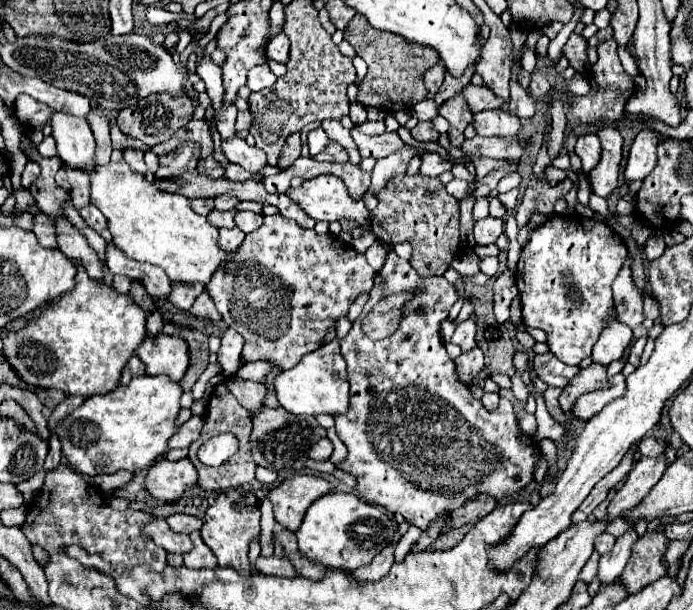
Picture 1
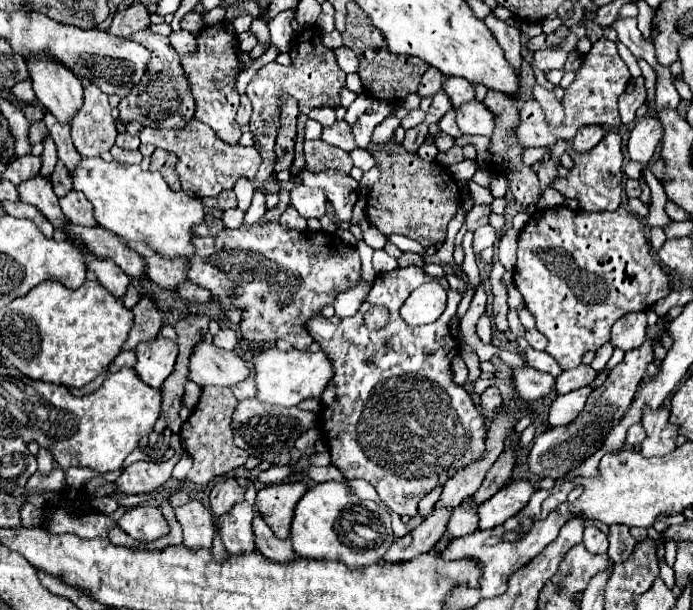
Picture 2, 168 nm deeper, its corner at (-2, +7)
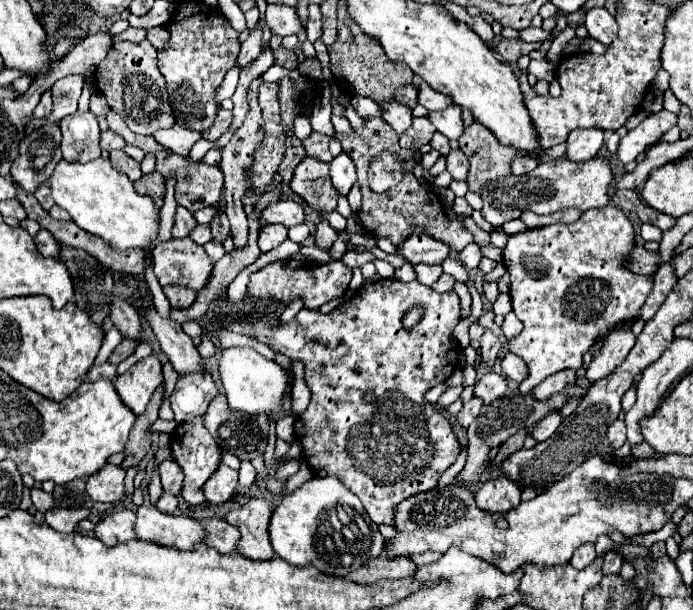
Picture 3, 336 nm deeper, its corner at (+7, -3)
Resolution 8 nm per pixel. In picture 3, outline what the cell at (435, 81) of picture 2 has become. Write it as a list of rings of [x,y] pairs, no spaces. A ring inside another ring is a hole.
[[[413,84],[401,86],[401,88],[397,88],[397,92],[395,92],[393,98],[395,98],[397,102],[405,104],[407,108],[415,108],[415,106],[417,106],[417,88],[415,88]]]

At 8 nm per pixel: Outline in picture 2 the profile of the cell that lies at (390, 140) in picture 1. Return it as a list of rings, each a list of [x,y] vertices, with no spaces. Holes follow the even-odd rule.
[[[340,120],[340,122],[336,122],[334,126],[324,128],[322,140],[324,140],[324,142],[330,142],[332,146],[338,146],[338,148],[342,148],[342,150],[346,150],[346,152],[354,150],[352,126],[350,126],[346,120]]]

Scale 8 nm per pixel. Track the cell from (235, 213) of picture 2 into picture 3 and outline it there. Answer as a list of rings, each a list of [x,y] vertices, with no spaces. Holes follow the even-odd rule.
[[[197,224],[197,228],[193,228],[193,232],[189,236],[191,236],[193,242],[197,242],[197,244],[203,246],[205,242],[211,240],[211,230],[209,230],[207,224]]]

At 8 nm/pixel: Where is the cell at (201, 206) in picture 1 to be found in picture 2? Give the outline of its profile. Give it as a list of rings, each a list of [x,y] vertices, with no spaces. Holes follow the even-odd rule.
[[[232,190],[228,192],[222,192],[220,196],[216,198],[202,198],[202,204],[206,208],[220,208],[220,210],[228,210],[228,208],[234,208],[236,206],[236,196]]]

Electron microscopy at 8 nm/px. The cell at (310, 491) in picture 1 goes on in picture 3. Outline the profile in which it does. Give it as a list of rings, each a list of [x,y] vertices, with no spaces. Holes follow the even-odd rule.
[[[253,498],[245,506],[235,508],[225,516],[225,520],[241,532],[241,544],[237,544],[237,552],[243,554],[245,558],[253,560],[273,558],[273,548],[267,532],[271,512],[273,512],[271,502]]]

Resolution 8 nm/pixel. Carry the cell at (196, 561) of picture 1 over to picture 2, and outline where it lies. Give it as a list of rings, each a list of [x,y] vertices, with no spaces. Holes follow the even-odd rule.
[[[192,498],[186,506],[176,510],[176,520],[184,530],[184,544],[192,550],[206,550],[212,546],[214,534],[214,518],[208,508],[202,506],[200,500]]]

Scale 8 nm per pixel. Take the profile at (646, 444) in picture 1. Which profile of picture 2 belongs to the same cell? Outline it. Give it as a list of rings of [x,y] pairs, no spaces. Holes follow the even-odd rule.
[[[634,424],[634,426],[630,426],[630,430],[628,430],[626,444],[630,444],[630,446],[638,446],[644,438],[646,438],[646,432],[642,430],[642,426],[640,426],[640,424]]]

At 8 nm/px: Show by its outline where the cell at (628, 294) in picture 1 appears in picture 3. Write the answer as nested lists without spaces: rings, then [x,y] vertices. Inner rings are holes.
[[[631,330],[611,332],[605,344],[597,352],[593,352],[593,360],[587,366],[587,374],[585,374],[587,380],[595,382],[609,376],[625,360],[625,356],[631,352],[633,346],[635,346],[635,336]]]

